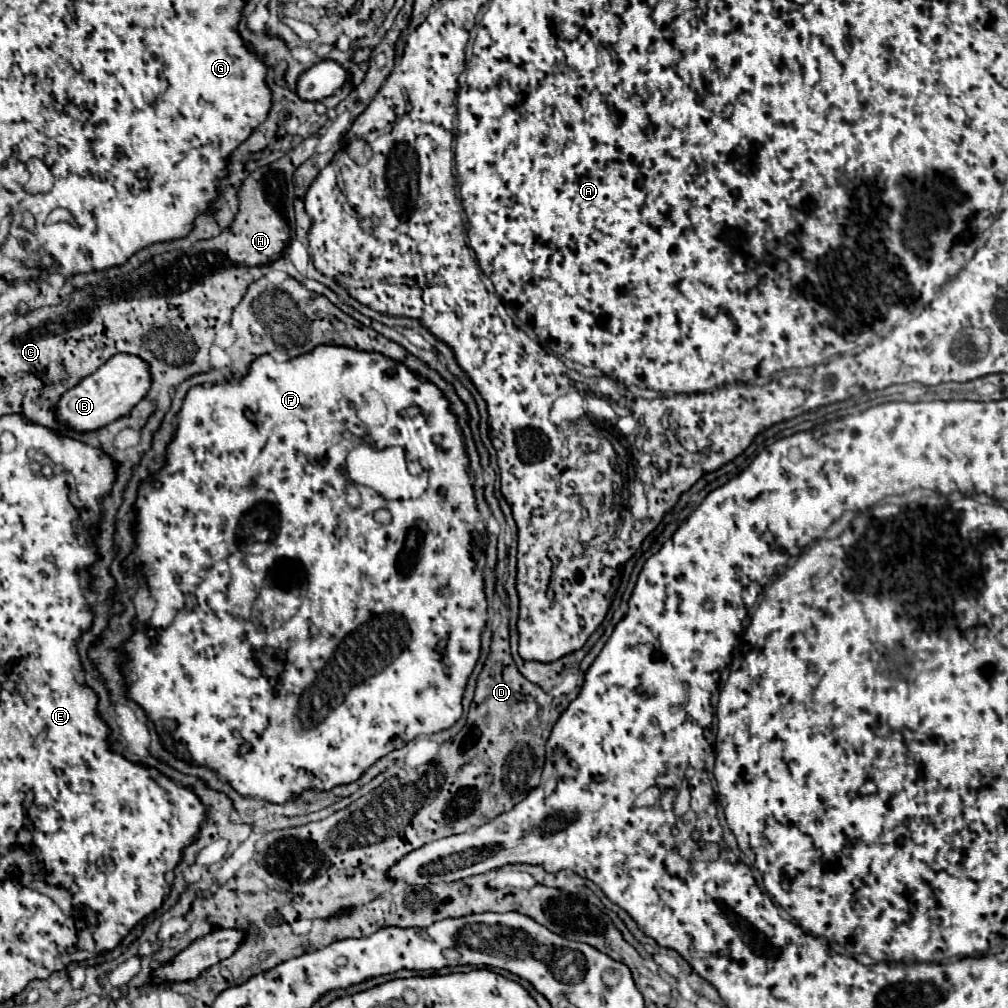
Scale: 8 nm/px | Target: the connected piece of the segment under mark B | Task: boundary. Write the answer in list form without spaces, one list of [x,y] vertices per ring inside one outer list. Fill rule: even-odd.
[[[117,354],[107,360],[97,372],[83,378],[77,386],[67,390],[55,406],[55,420],[59,424],[75,430],[75,432],[91,432],[99,430],[131,412],[131,408],[147,394],[151,384],[151,376],[147,364],[129,354]]]

